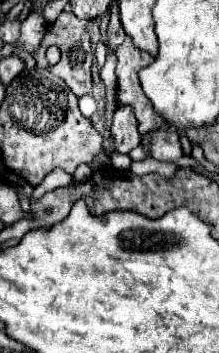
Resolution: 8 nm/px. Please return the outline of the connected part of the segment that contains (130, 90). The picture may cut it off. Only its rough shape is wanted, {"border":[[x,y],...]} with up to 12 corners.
{"border":[[131,37],[117,49],[117,101],[131,105],[139,133],[163,127],[139,89],[139,69],[153,57]]}

